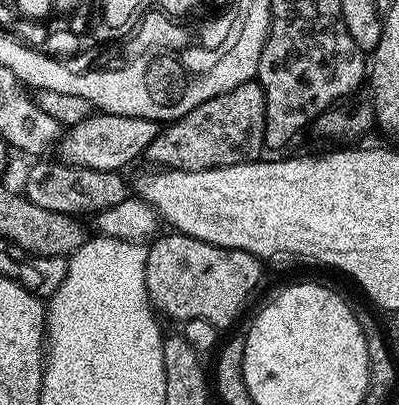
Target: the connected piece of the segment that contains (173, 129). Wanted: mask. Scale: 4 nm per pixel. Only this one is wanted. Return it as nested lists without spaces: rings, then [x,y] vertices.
[[[257,82],[244,83],[222,95],[211,97],[211,101],[203,101],[191,113],[181,119],[174,119],[166,129],[160,130],[155,141],[146,149],[144,162],[154,163],[155,168],[166,172],[192,172],[230,167],[240,163],[252,163],[265,147],[265,98]]]

